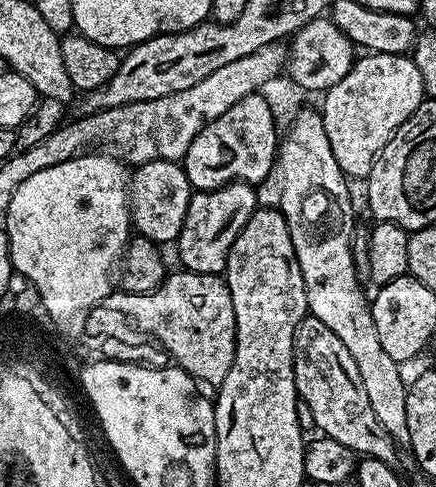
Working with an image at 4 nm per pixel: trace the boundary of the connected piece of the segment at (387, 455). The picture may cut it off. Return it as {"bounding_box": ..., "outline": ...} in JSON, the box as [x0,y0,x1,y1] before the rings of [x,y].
{"bounding_box":[294,315,396,461],"outline":[[[309,315],[302,318],[294,336],[294,382],[300,400],[308,403],[312,410],[314,429],[321,436],[336,439],[336,443],[348,447],[355,455],[375,457],[381,461],[395,460],[396,442],[373,414],[360,371],[356,371],[348,347],[344,347],[344,343],[340,343],[340,339],[320,323],[320,319]]]}

